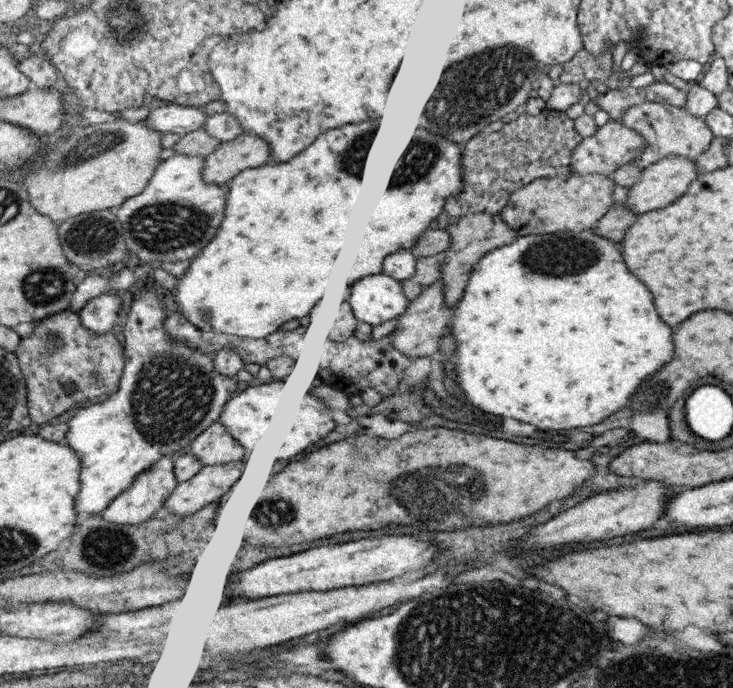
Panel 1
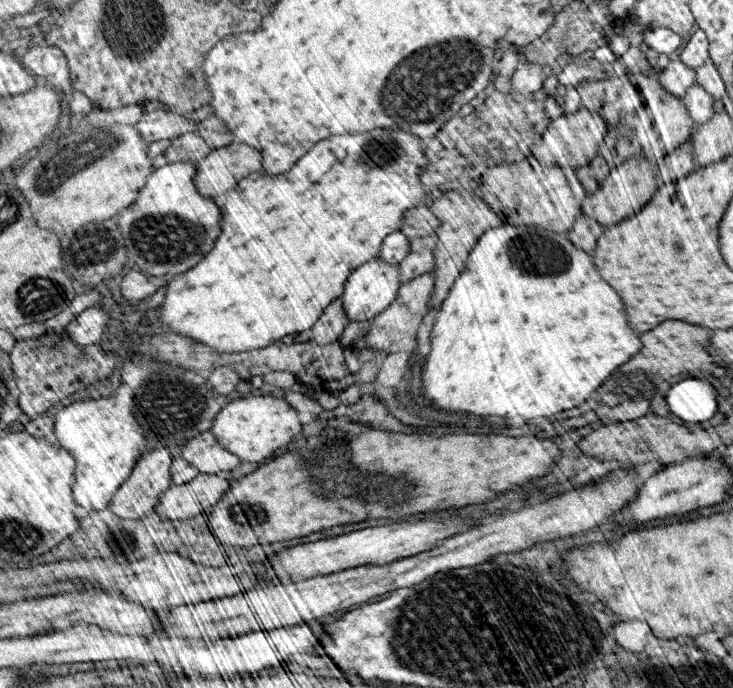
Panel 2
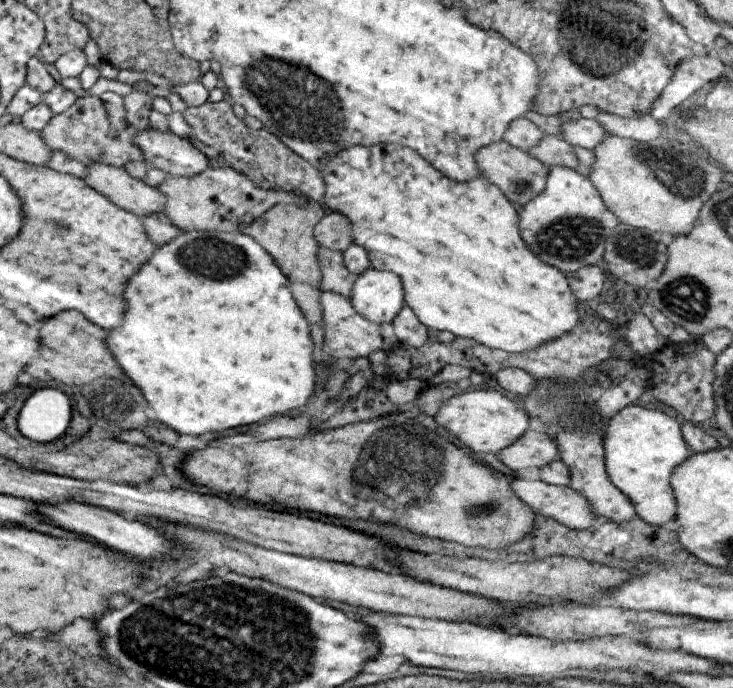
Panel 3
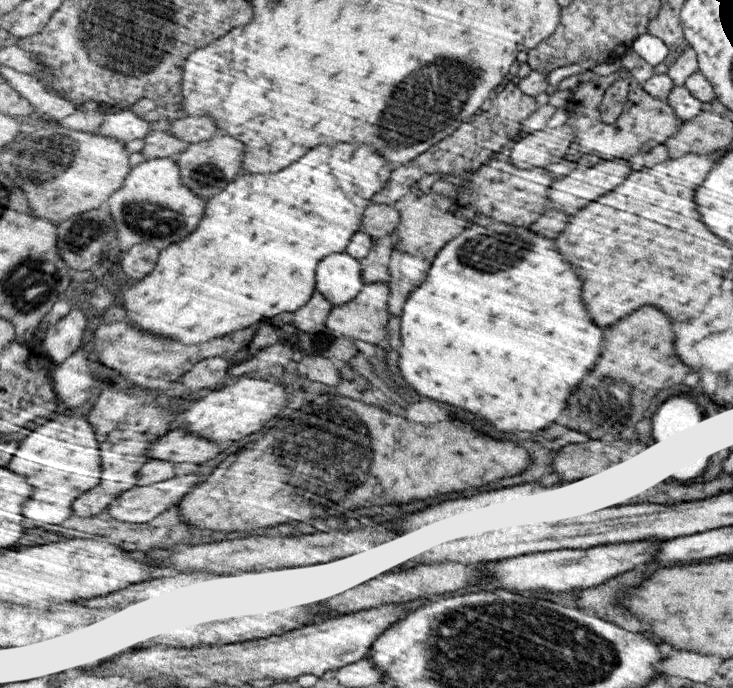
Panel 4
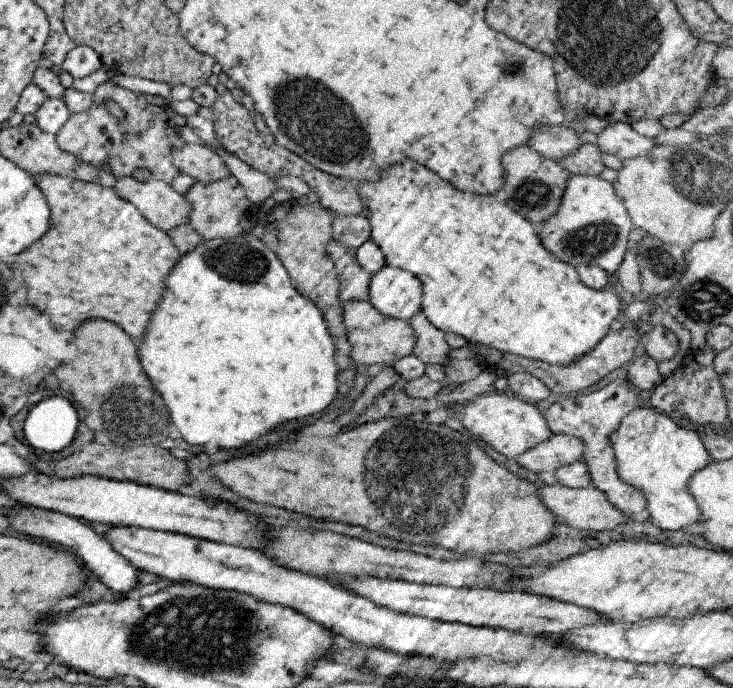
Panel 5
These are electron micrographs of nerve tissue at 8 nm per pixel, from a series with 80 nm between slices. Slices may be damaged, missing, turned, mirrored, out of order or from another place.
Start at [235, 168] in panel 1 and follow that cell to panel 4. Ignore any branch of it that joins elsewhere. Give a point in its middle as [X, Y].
[208, 167]

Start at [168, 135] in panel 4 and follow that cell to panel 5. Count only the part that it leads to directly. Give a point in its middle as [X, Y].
[585, 160]

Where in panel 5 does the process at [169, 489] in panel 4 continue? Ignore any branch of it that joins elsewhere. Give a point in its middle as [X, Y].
[583, 509]

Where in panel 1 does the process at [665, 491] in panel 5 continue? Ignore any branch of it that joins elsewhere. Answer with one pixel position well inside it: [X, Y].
[171, 394]

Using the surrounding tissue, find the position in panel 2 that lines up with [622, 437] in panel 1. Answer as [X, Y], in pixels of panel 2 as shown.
[607, 417]

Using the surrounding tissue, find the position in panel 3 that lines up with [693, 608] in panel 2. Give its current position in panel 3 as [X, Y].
[38, 602]

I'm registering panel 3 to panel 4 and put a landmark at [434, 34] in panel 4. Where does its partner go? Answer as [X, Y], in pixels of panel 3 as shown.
[302, 42]

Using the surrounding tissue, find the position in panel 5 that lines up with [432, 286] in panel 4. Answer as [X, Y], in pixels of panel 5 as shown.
[285, 297]

